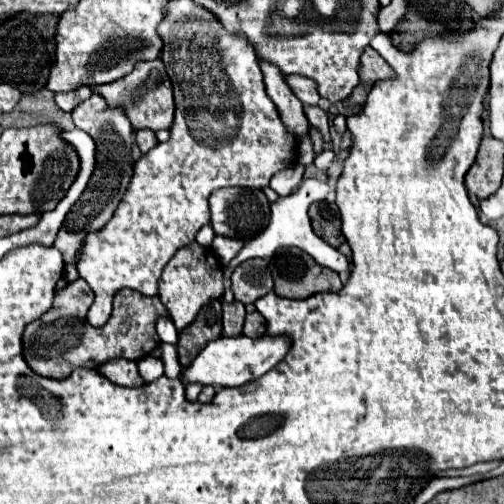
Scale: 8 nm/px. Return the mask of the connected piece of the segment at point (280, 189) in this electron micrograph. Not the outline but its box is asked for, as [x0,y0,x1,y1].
[270,165,304,195]

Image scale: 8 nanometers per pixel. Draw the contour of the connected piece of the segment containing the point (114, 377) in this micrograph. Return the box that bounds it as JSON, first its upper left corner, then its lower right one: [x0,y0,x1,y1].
[96,359,144,387]

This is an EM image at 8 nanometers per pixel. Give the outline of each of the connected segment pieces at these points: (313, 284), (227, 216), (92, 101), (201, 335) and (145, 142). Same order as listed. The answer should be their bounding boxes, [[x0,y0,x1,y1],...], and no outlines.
[[270,249,342,299],[210,187,270,241],[54,95,132,283],[178,299,222,367],[134,129,158,153]]

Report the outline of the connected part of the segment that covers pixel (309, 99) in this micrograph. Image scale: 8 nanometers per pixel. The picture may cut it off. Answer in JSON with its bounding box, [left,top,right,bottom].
[286,75,318,105]

